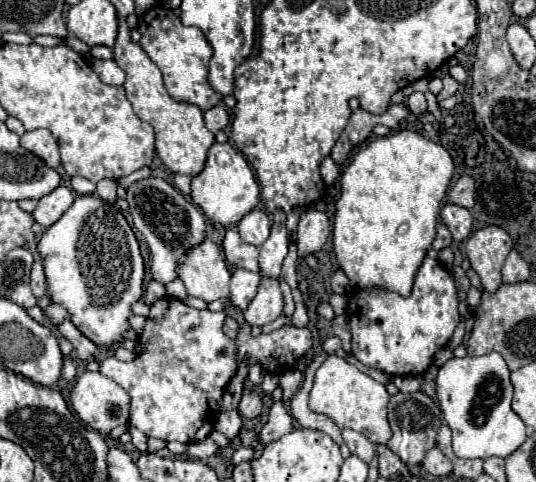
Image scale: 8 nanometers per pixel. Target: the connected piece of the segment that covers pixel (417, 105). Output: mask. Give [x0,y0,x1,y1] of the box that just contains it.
[407,93,427,113]

